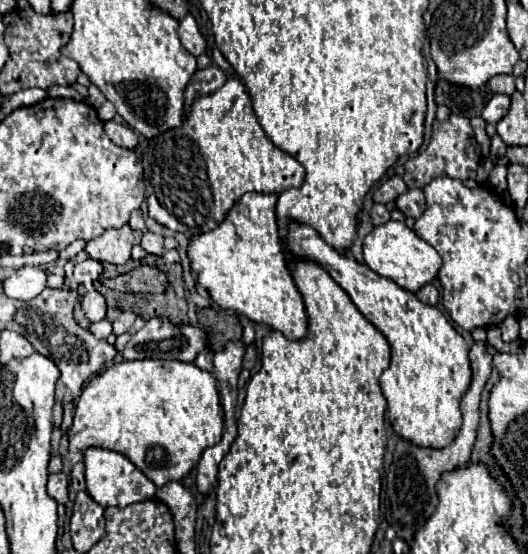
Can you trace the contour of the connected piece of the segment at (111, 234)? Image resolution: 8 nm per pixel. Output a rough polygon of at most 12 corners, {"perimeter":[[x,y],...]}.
{"perimeter":[[130,225],[106,229],[86,243],[96,261],[124,265],[134,237]]}

